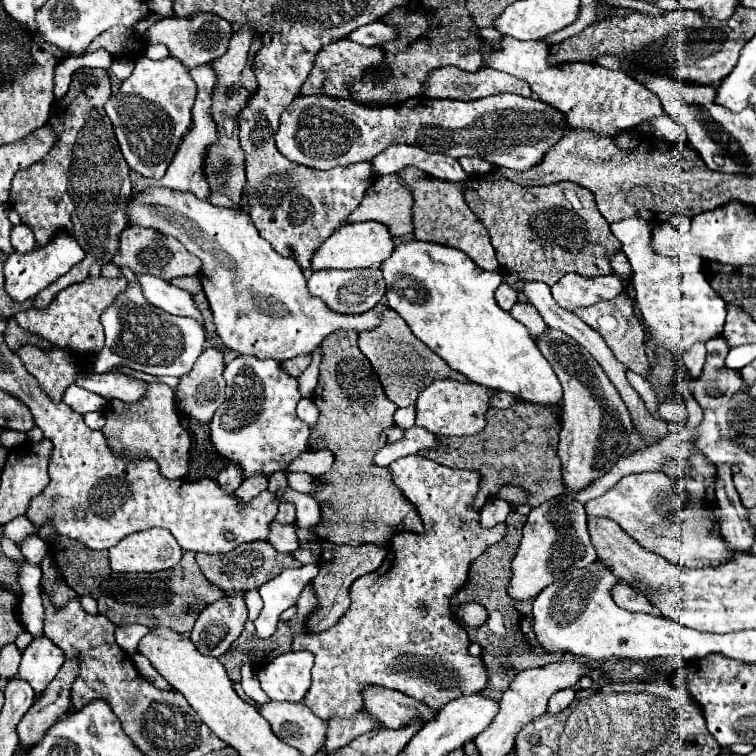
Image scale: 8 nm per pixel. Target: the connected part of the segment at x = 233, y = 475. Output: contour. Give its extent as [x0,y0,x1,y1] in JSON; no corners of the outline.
[218,464,242,492]

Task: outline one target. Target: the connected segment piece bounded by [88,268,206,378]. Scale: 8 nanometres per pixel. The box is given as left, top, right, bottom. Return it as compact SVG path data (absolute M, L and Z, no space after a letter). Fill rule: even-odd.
M120 268L120 272L130 280L128 292L118 296L116 304L108 308L102 316L104 332L106 332L106 346L102 356L96 354L90 362L88 372L102 374L112 370L118 364L130 366L134 370L142 370L150 376L184 376L192 370L196 358L204 350L206 332L200 322L188 316L172 316L152 304L140 292L140 286L134 280L134 272L130 268Z

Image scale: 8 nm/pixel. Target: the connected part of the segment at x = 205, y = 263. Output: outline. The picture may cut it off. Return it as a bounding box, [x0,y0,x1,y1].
[126,188,380,360]

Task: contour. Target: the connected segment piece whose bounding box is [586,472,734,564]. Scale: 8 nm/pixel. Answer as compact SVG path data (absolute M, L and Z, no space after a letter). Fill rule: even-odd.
M642 472L642 474L630 474L624 476L612 490L608 490L604 496L586 502L586 514L588 516L604 516L614 520L624 532L628 532L632 538L638 540L646 550L656 552L664 558L668 558L674 564L682 564L682 558L690 560L726 560L728 556L734 556L734 552L728 552L728 546L724 544L724 538L720 532L710 532L712 516L704 512L704 482L702 480L688 480L686 488L672 482L662 472ZM648 528L662 528L662 536L648 536Z

